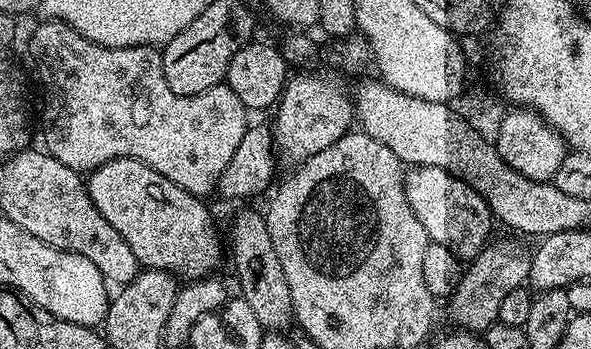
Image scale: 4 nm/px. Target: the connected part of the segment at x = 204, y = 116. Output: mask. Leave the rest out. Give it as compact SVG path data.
M43 19L40 22L31 33L31 61L43 88L43 141L47 144L44 146L53 159L80 175L87 175L113 159L128 157L153 167L153 171L197 198L207 199L218 190L225 164L223 140L227 129L242 131L249 125L249 111L226 83L197 95L177 95L165 83L163 54L158 48L134 45L114 49L86 41L64 21Z

